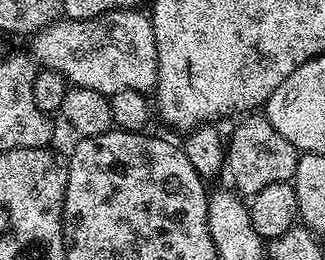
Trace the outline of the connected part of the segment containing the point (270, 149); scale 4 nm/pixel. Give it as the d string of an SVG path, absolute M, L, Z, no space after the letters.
M249 113L245 119L233 131L233 136L228 136L227 150L225 153L224 166L233 178L232 186L242 196L252 197L259 193L259 189L276 183L288 183L297 172L299 152L287 137L282 137L279 129L271 125L271 121L261 113Z

